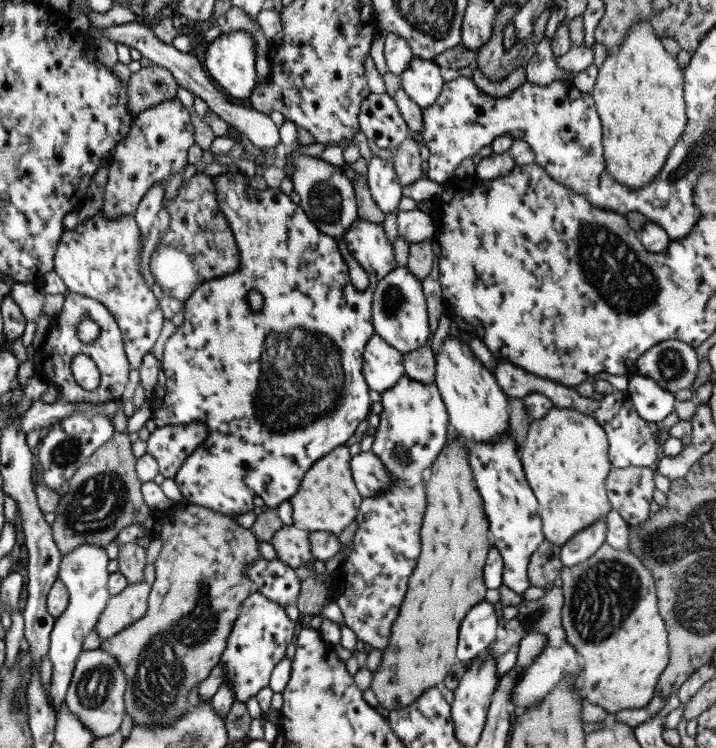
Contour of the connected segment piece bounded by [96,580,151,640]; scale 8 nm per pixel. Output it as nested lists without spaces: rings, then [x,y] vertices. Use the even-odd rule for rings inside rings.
[[[145,580],[130,583],[120,594],[109,597],[96,624],[100,640],[116,635],[146,614],[150,586]]]

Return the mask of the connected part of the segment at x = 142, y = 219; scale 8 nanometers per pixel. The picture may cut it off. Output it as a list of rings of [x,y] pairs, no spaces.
[[[166,181],[154,183],[154,185],[148,189],[148,193],[142,198],[140,204],[137,205],[136,212],[133,214],[140,230],[140,234],[142,234],[142,237],[140,237],[140,242],[142,242],[142,244],[148,240],[152,223],[156,220],[158,212],[163,208],[166,183]]]

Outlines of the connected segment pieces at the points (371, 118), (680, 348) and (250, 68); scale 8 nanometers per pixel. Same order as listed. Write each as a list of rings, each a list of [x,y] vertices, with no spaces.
[[[370,93],[360,107],[358,120],[366,138],[383,148],[384,155],[400,146],[410,132],[396,101],[388,93]]]
[[[678,339],[666,340],[648,348],[642,358],[638,358],[633,371],[640,376],[656,380],[656,384],[668,392],[691,388],[692,383],[698,376],[698,355],[696,349]]]
[[[246,29],[236,32],[221,33],[206,46],[206,58],[203,67],[207,71],[211,80],[223,88],[226,94],[232,98],[248,101],[252,90],[256,88],[257,69],[256,69],[256,39],[250,31]]]

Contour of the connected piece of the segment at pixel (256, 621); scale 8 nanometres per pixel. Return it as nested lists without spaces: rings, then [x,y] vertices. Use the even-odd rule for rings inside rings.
[[[252,590],[240,605],[240,612],[229,631],[228,644],[219,665],[222,666],[224,683],[232,686],[234,701],[246,704],[262,688],[269,686],[274,666],[286,656],[288,646],[296,634],[296,623],[286,615],[285,608],[266,598],[258,590]]]

